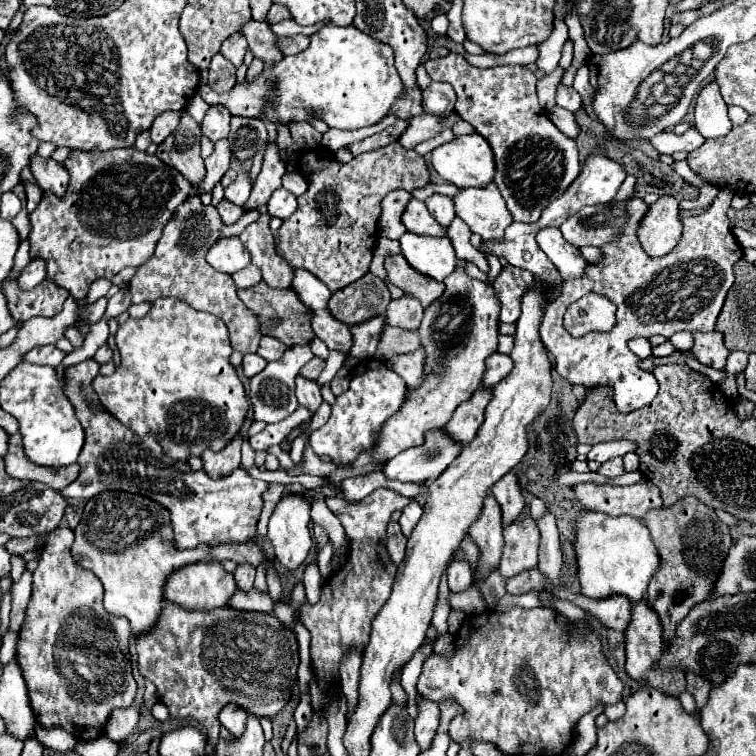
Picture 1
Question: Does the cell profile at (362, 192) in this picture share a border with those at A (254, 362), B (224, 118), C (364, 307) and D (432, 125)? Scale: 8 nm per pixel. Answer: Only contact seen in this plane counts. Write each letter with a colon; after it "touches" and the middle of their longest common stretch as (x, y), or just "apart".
A: apart
B: apart
C: touches (351, 283)
D: touches (403, 146)

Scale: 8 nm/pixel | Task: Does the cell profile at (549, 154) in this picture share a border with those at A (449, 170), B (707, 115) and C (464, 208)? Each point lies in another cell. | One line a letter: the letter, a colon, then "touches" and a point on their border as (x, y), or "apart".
A: touches (491, 152)
B: apart
C: touches (503, 200)

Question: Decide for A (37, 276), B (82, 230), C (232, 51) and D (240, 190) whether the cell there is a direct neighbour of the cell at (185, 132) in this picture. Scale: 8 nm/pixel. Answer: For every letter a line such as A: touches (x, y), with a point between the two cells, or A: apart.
A: apart
B: touches (176, 169)
C: apart
D: apart

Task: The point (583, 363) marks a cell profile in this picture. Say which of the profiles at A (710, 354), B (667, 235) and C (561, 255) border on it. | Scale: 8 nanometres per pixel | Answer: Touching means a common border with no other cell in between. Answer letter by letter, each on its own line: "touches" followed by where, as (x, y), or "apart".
A: touches (703, 332)
B: touches (640, 244)
C: touches (578, 276)

